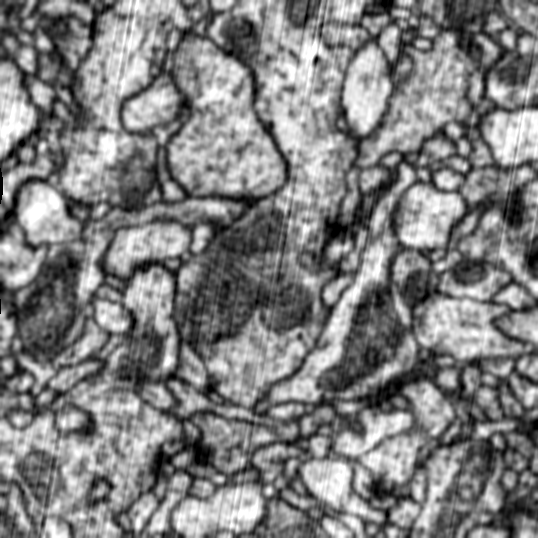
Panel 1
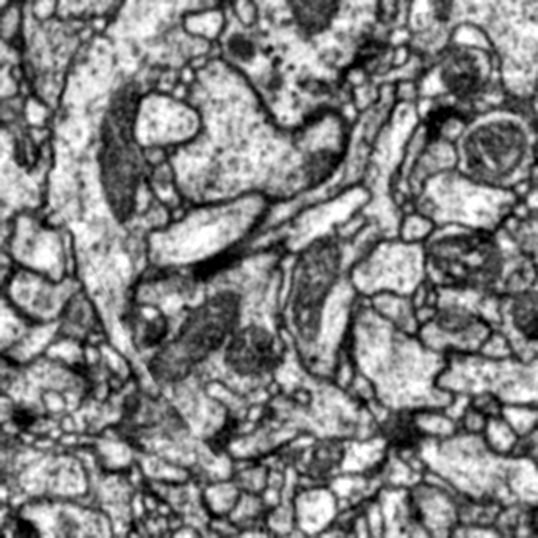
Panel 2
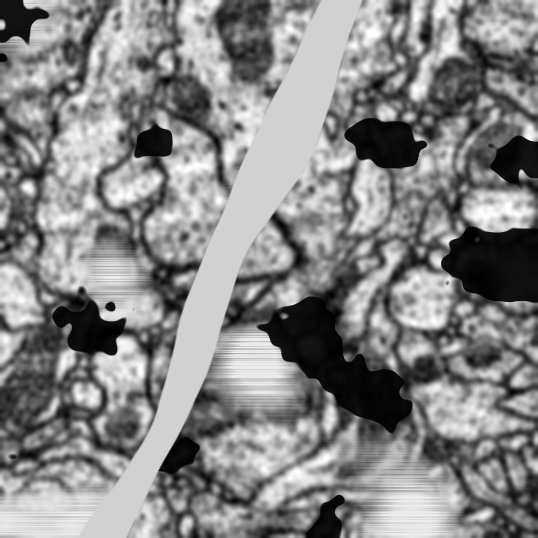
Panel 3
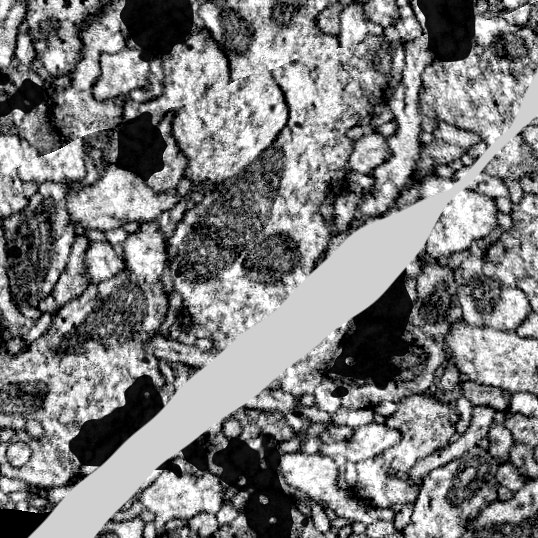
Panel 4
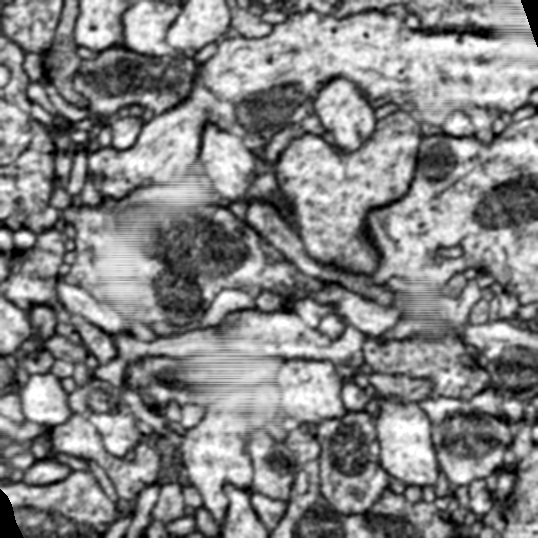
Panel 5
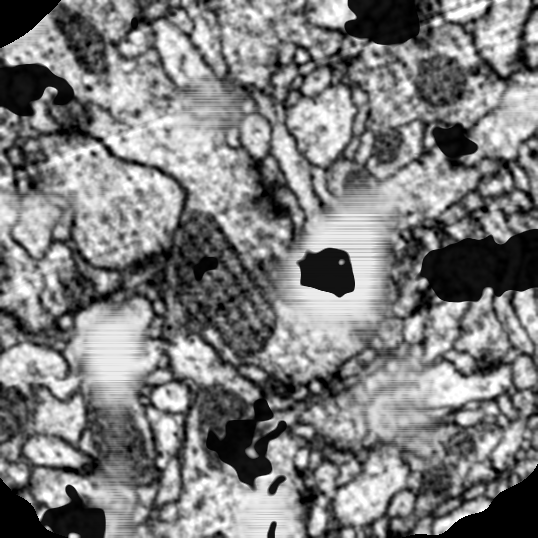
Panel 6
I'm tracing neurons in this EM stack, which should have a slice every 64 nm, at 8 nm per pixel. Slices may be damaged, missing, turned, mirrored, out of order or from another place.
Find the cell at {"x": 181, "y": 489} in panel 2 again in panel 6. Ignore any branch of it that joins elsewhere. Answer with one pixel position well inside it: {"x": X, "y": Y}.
{"x": 340, "y": 419}

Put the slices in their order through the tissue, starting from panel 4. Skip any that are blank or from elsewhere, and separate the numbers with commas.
4, 6, 1, 3, 5, 2

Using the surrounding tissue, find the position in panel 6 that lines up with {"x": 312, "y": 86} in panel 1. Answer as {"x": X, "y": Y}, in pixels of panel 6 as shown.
{"x": 147, "y": 101}

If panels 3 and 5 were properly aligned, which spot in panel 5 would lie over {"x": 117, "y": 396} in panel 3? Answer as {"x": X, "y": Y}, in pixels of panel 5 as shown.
{"x": 128, "y": 163}

